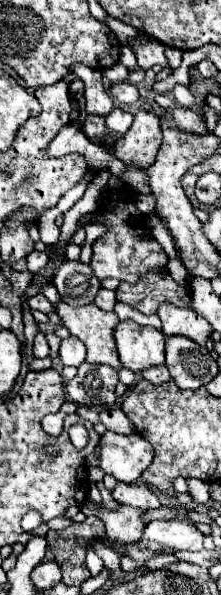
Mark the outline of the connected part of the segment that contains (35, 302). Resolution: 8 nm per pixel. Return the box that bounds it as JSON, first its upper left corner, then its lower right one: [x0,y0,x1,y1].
[28,294,54,314]

